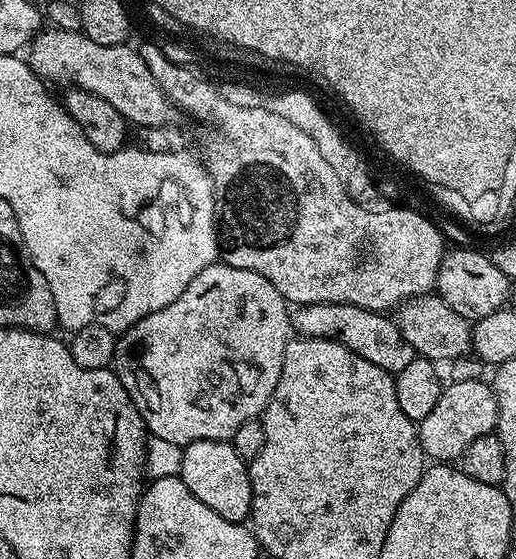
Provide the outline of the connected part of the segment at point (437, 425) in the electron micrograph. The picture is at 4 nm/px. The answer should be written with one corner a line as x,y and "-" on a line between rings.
453,381
441,390
439,403
431,415
417,425
417,434
426,458
433,463
453,463
461,458
463,451
483,435
494,432
497,427
497,400
492,384
485,381

